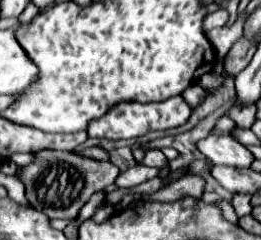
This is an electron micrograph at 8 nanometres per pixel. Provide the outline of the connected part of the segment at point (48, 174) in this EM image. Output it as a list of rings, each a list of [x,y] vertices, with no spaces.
[[[39,149],[35,151],[35,161],[21,167],[19,179],[25,185],[25,197],[29,207],[41,211],[49,219],[75,219],[81,207],[89,201],[89,197],[101,191],[107,185],[113,185],[119,175],[119,169],[111,161],[97,161],[73,151],[57,151],[57,149]]]

